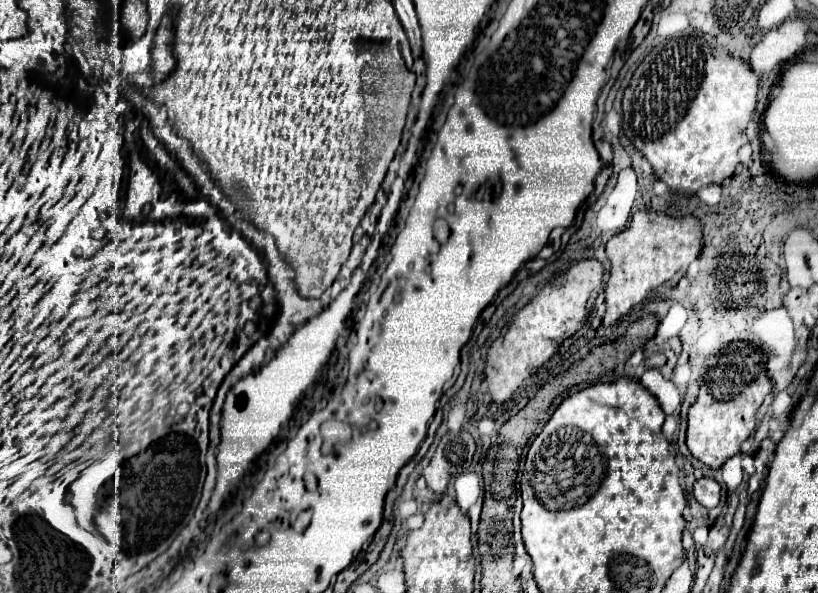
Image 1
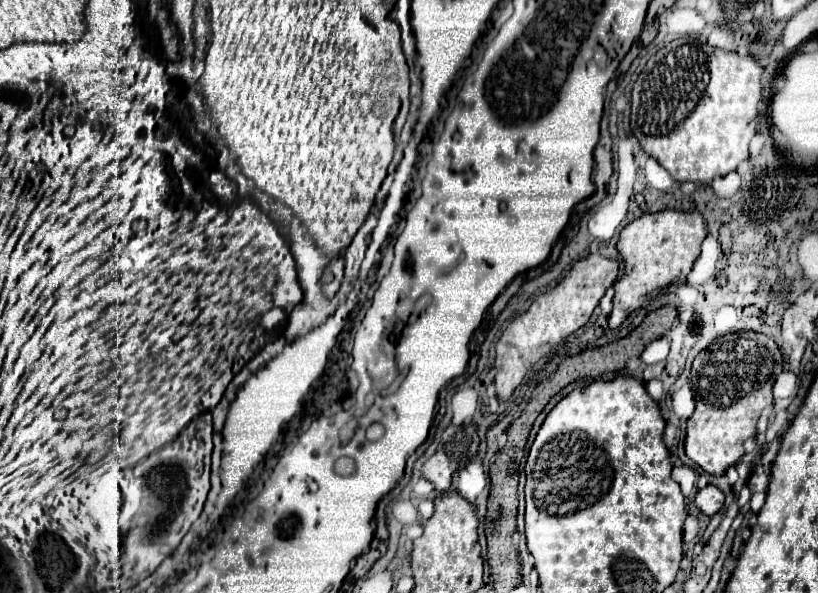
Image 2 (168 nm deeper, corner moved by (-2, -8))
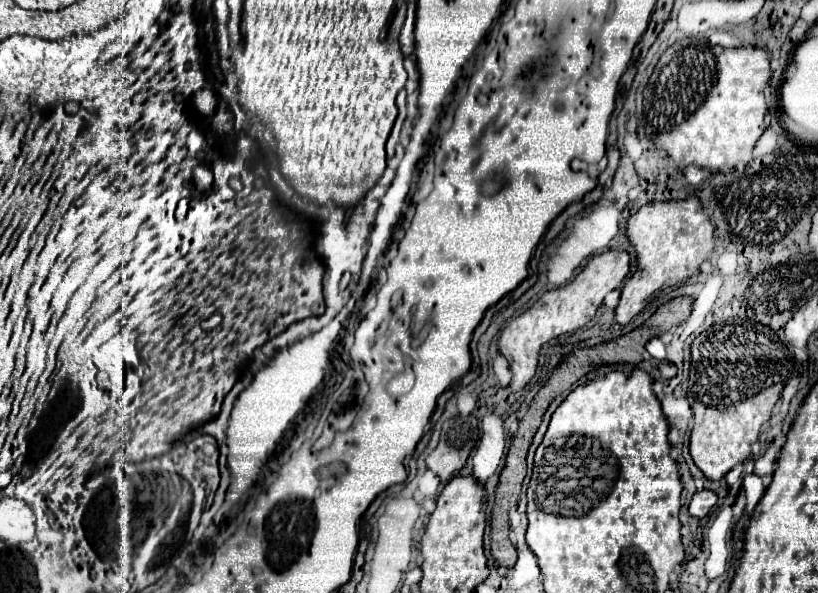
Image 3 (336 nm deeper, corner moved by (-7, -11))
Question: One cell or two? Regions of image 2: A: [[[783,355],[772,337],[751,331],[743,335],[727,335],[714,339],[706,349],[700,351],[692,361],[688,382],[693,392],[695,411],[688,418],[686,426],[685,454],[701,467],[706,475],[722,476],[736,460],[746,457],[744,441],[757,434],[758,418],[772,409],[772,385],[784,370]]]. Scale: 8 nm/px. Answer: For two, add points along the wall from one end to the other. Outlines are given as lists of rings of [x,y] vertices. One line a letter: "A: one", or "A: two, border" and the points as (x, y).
A: one

